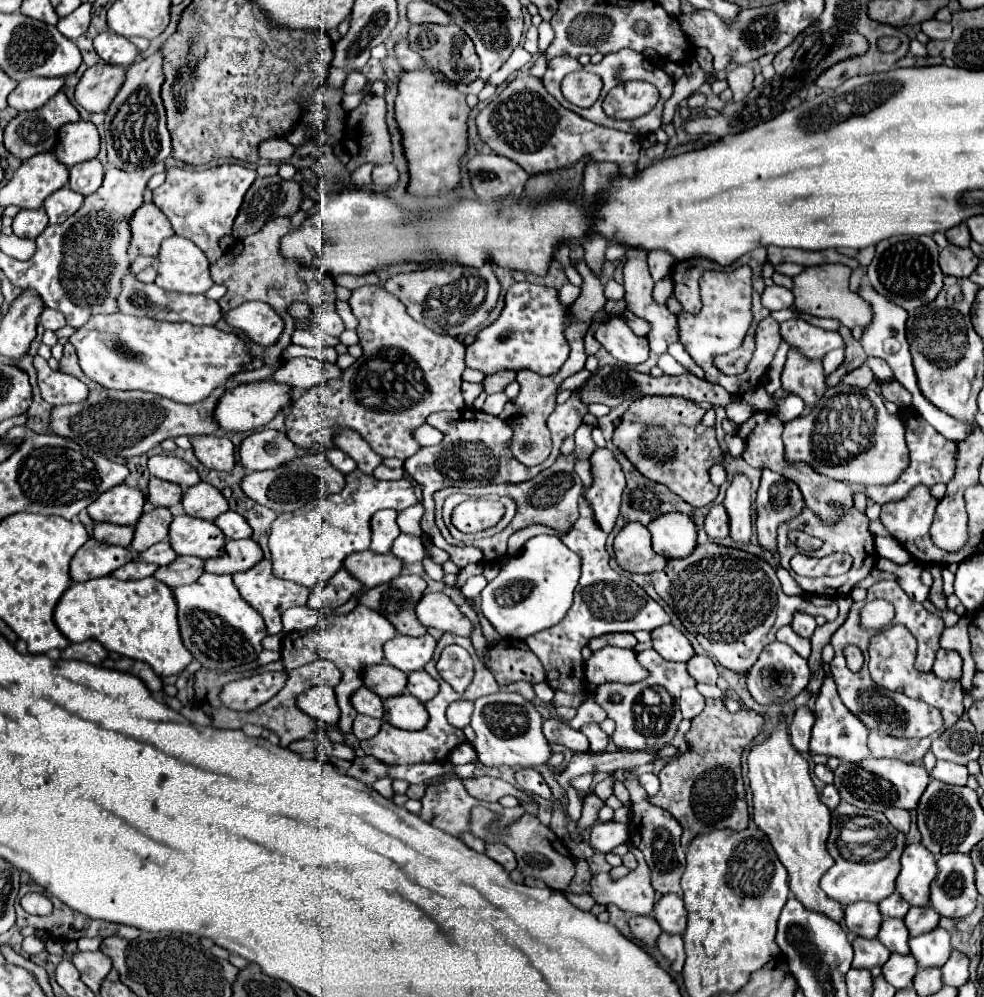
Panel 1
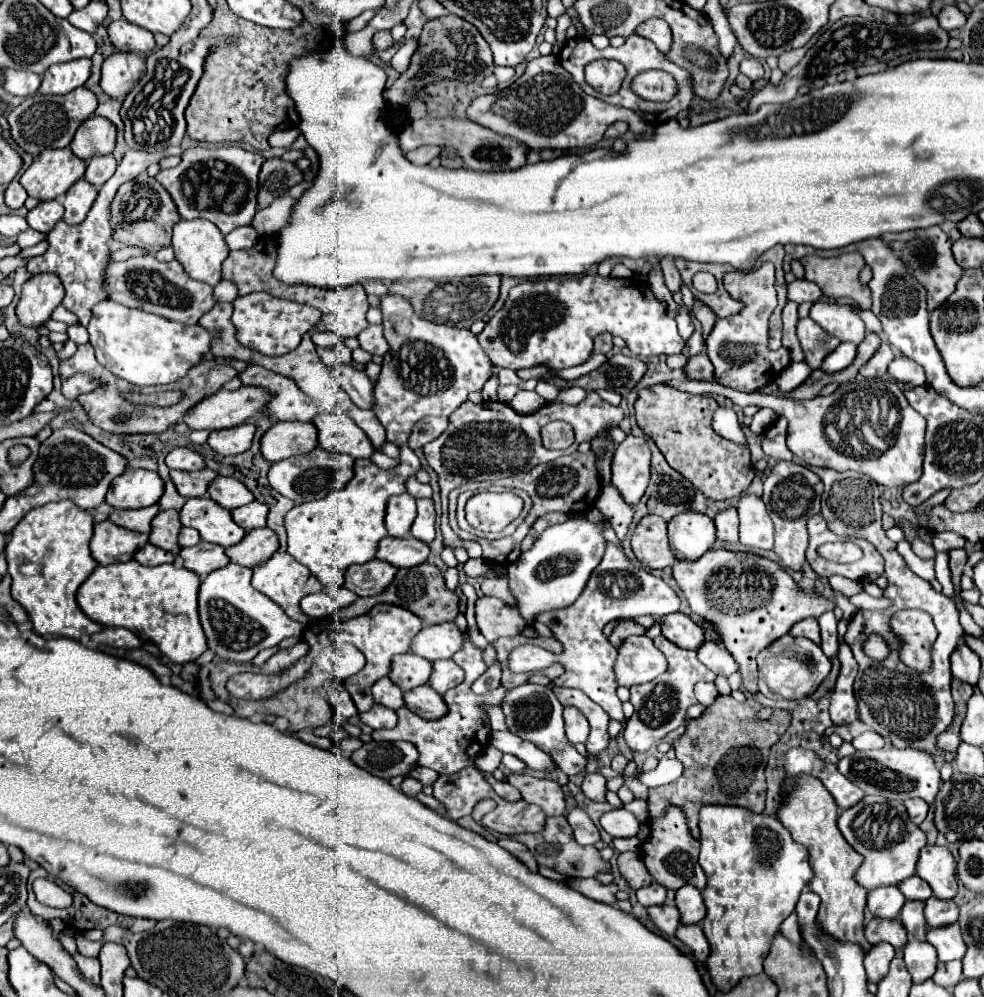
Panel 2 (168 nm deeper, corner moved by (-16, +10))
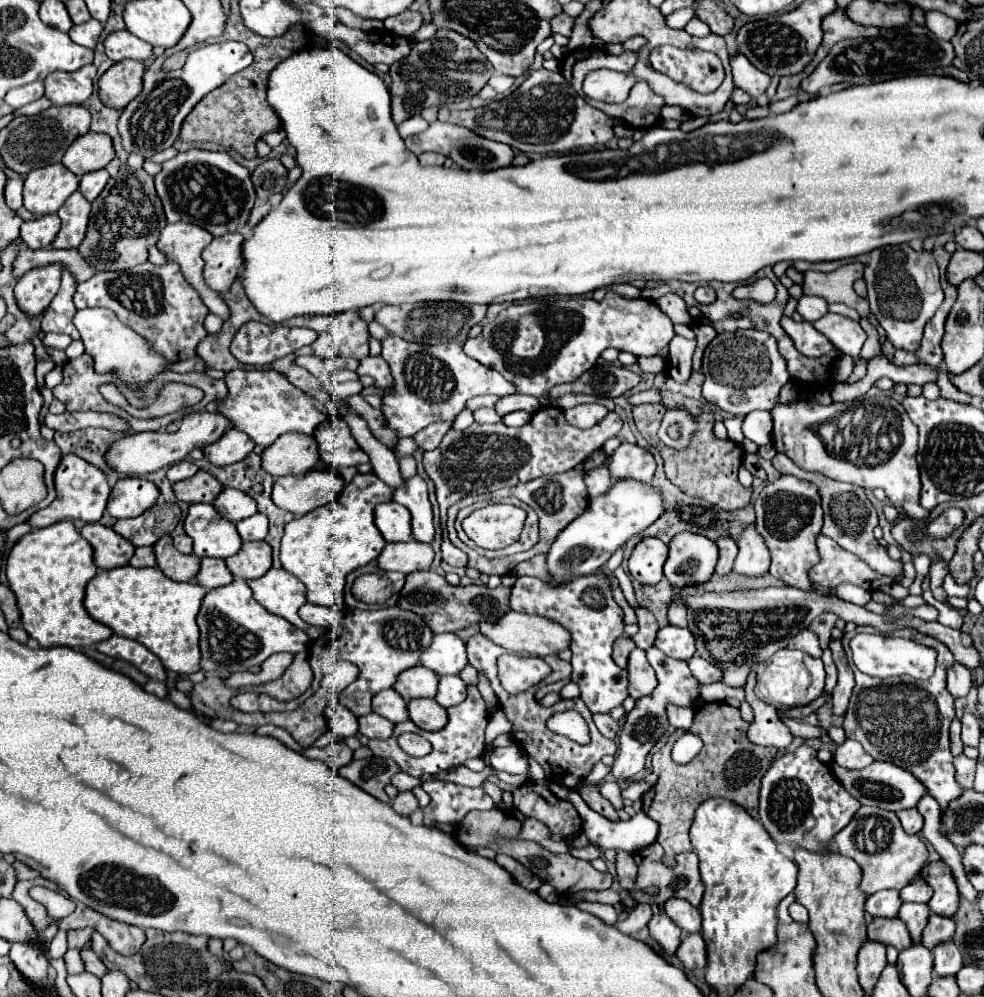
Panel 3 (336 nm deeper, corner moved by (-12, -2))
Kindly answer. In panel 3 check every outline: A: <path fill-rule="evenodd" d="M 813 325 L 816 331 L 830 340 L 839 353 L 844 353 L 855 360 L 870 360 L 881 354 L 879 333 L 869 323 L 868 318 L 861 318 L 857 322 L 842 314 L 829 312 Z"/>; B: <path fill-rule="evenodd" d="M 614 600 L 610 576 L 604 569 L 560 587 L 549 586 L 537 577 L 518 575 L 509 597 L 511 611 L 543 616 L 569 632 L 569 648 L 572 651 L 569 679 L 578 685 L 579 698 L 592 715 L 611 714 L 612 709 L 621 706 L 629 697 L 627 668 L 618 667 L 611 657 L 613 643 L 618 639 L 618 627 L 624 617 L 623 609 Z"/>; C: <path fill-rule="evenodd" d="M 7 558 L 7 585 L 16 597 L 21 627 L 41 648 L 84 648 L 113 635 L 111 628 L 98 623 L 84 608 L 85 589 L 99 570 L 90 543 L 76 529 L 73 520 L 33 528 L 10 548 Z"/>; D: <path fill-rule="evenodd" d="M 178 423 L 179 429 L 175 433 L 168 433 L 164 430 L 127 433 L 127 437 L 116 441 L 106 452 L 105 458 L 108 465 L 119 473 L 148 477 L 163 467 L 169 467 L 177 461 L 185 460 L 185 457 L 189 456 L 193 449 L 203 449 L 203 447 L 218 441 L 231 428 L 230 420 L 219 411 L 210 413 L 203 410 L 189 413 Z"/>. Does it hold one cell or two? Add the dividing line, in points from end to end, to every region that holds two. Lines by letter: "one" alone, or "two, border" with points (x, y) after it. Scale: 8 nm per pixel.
A: two, border (859, 321), (859, 325), (866, 332), (866, 339), (860, 349), (859, 357)
B: one
C: one
D: one

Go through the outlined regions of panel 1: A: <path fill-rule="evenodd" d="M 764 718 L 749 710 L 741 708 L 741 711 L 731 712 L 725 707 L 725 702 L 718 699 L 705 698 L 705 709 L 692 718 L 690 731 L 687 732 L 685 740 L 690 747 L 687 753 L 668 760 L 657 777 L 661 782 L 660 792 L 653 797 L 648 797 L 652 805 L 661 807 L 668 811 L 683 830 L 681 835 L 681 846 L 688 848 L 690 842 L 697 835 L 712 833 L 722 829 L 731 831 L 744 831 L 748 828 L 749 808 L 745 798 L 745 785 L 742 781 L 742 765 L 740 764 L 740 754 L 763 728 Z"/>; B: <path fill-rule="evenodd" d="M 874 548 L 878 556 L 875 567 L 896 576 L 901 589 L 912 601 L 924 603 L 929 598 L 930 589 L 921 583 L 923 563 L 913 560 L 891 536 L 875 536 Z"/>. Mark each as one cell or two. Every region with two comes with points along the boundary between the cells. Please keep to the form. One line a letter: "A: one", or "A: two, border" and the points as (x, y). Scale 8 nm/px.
A: one
B: two, border (878, 558), (888, 558), (900, 565), (913, 560)

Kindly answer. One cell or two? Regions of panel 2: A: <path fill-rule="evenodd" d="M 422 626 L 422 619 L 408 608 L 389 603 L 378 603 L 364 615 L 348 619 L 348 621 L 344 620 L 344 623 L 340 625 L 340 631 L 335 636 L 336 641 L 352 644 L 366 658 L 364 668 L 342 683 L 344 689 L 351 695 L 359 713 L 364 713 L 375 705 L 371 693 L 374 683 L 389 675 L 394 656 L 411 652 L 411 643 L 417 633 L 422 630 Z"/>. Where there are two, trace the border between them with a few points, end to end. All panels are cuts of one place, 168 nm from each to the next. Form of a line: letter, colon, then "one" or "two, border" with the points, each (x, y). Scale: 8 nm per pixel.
A: one

